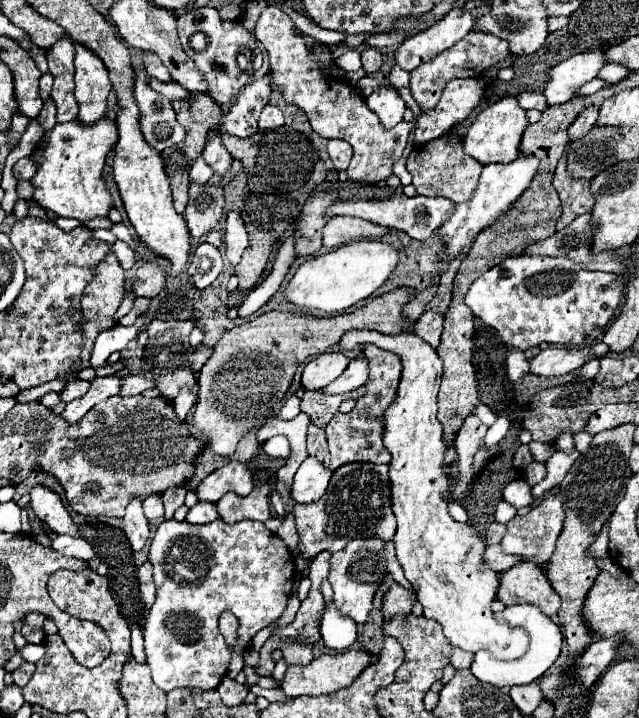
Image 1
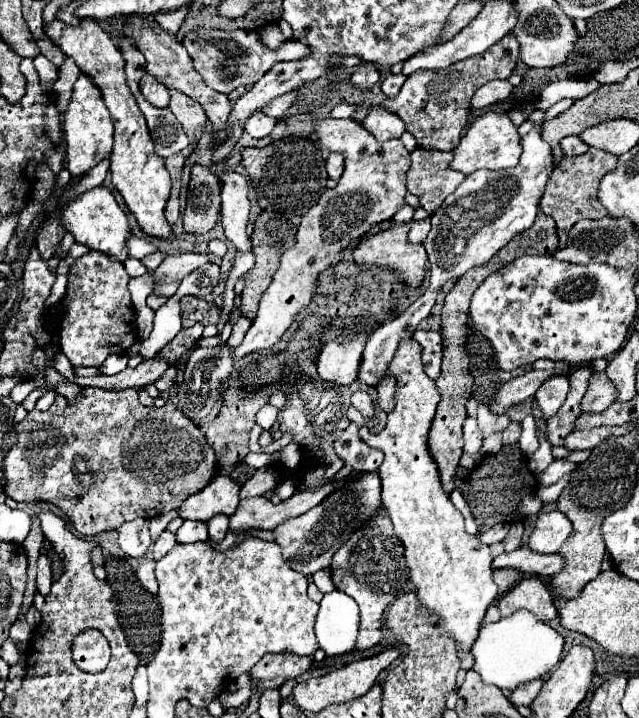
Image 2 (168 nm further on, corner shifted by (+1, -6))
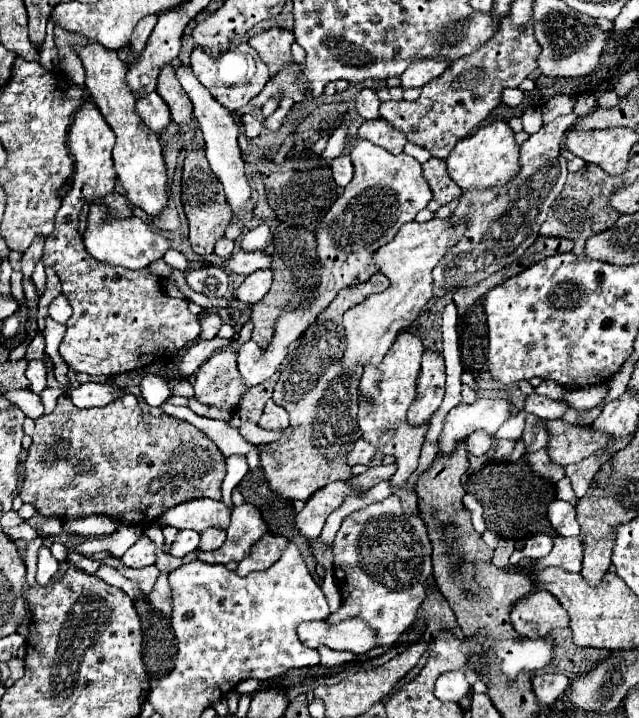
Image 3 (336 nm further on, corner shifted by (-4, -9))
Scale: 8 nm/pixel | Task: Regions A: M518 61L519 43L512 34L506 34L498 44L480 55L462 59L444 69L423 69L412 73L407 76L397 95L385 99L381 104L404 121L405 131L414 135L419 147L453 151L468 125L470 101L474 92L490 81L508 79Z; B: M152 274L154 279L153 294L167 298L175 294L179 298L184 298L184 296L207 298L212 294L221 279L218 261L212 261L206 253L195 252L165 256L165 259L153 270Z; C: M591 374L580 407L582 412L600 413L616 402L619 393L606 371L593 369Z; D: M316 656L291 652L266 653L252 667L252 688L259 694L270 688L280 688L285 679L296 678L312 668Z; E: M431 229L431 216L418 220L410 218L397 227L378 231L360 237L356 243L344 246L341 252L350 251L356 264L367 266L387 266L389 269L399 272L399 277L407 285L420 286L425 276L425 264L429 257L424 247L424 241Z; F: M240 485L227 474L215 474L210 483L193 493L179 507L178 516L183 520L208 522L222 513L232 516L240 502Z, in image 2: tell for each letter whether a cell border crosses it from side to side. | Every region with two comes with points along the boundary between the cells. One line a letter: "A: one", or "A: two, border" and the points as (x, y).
A: one
B: two, border (211, 261), (204, 262), (192, 270), (179, 283), (175, 291), (176, 293)
C: one
D: one
E: two, border (402, 223), (407, 228), (406, 238), (411, 243), (423, 244)
F: one

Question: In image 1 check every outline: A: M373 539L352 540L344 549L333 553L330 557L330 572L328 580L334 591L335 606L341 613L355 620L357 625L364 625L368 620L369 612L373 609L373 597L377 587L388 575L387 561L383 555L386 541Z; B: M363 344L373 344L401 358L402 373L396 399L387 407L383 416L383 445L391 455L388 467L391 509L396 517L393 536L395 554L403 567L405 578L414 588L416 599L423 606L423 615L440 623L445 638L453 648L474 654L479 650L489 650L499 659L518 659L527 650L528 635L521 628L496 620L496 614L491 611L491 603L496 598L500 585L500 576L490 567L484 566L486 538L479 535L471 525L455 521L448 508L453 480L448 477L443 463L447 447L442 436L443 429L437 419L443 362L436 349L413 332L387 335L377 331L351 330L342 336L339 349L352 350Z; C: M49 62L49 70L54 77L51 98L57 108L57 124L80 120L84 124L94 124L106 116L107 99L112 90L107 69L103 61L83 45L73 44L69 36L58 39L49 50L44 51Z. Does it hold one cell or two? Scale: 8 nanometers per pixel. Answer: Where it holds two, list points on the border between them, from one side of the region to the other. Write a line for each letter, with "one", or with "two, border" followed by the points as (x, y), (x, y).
A: one
B: one
C: two, border (75, 44), (73, 93), (77, 106), (76, 119)

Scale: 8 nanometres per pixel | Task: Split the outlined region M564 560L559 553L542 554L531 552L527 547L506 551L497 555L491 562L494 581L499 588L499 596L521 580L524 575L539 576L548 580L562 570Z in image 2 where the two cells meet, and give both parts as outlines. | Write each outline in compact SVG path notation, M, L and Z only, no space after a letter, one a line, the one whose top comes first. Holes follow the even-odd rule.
M519 547L515 551L506 551L497 555L491 562L493 570L512 569L523 576L539 576L548 580L552 575L562 570L564 560L559 553L542 554L531 552L527 547Z
M498 569L493 570L493 572L493 579L499 588L499 596L504 594L507 589L512 588L518 580L523 578L523 575L519 573L519 571L512 569Z

